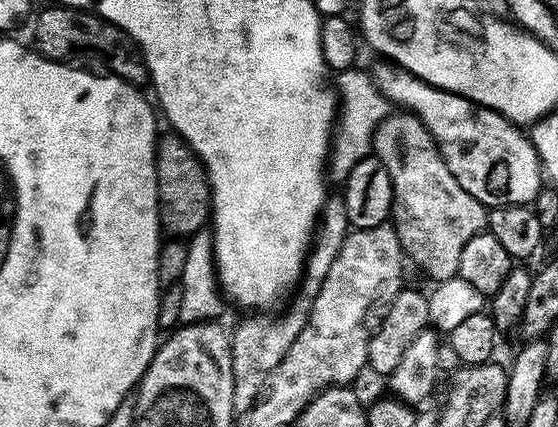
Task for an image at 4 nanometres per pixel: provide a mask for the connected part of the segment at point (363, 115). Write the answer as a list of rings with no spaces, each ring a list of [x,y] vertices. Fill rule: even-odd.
[[[354,66],[334,75],[334,89],[338,95],[339,115],[335,135],[330,139],[329,170],[337,184],[344,183],[355,164],[372,153],[373,134],[389,115],[391,106],[383,100],[372,75]]]

